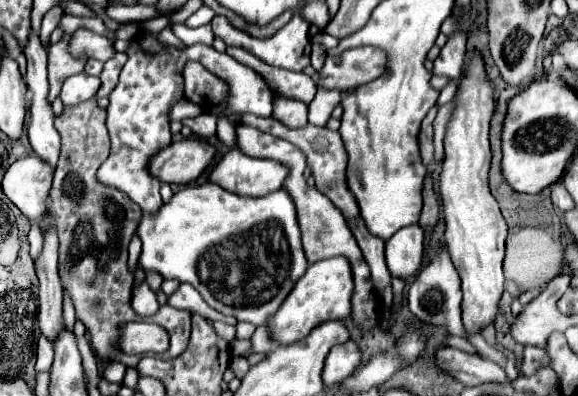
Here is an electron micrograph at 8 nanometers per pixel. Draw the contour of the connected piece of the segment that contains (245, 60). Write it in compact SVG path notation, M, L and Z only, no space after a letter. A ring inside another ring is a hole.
M227 47L227 53L231 57L235 57L239 63L255 69L257 73L261 73L273 91L277 91L279 95L283 97L293 97L293 99L299 99L303 103L311 103L315 93L317 93L317 85L315 81L305 75L305 73L291 73L291 71L285 71L285 69L277 69L277 67L271 67L267 65L265 61L257 59L255 55L249 55L247 51L243 49L235 49L235 47Z

